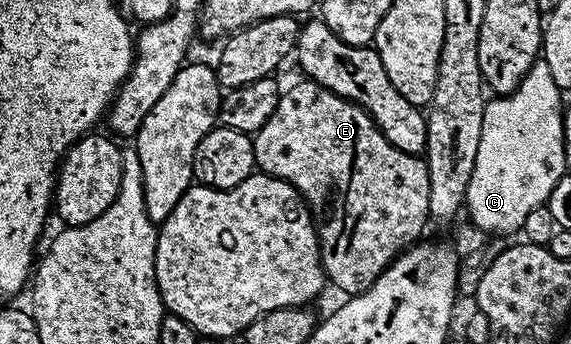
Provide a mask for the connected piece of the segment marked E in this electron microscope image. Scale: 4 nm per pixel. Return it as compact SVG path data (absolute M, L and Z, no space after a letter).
M302 78L299 84L294 84L289 89L283 91L280 102L276 106L276 111L272 113L272 118L264 122L264 126L259 132L253 133L254 141L254 162L255 165L267 176L279 176L282 180L288 181L302 199L306 201L306 207L309 208L311 216L316 218L316 227L318 230L318 245L322 247L322 268L326 272L327 281L331 285L335 284L340 291L345 294L357 294L366 292L380 278L383 270L389 266L393 260L398 259L407 248L419 243L423 239L422 231L430 220L430 211L428 210L428 166L421 155L413 156L388 142L384 134L378 128L373 116L365 108L358 104L353 104L350 100L345 100L336 95L332 90L320 86L314 80Z

